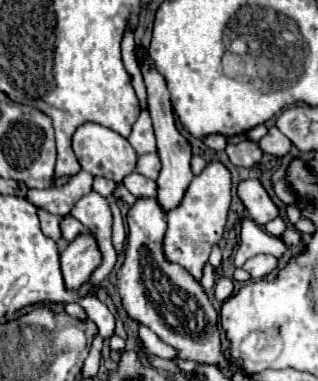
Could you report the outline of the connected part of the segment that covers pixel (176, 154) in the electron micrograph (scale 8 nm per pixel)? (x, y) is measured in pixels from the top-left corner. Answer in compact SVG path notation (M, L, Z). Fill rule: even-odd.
M139 55L139 59L143 61L141 65L141 73L143 73L143 79L145 79L145 85L147 85L147 95L149 95L149 115L153 119L153 129L155 129L155 137L157 137L157 155L163 163L163 169L159 173L159 179L157 179L157 187L159 187L159 195L157 195L157 203L161 205L161 209L167 213L175 207L181 205L183 201L183 195L191 183L191 179L195 177L191 173L191 167L189 167L189 159L191 159L191 145L189 141L177 131L175 127L175 119L173 119L173 109L171 109L171 99L169 99L169 93L167 93L167 85L163 81L163 77L159 73L155 73L155 67L153 67L153 61L147 57L147 55Z

